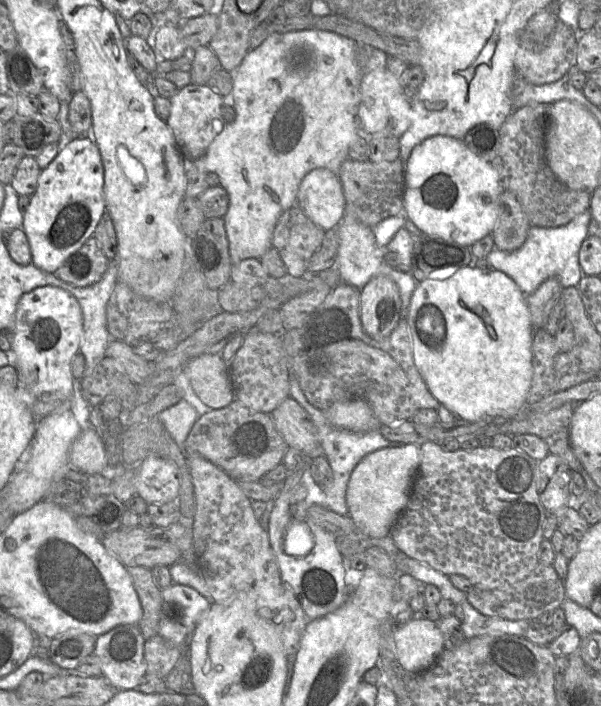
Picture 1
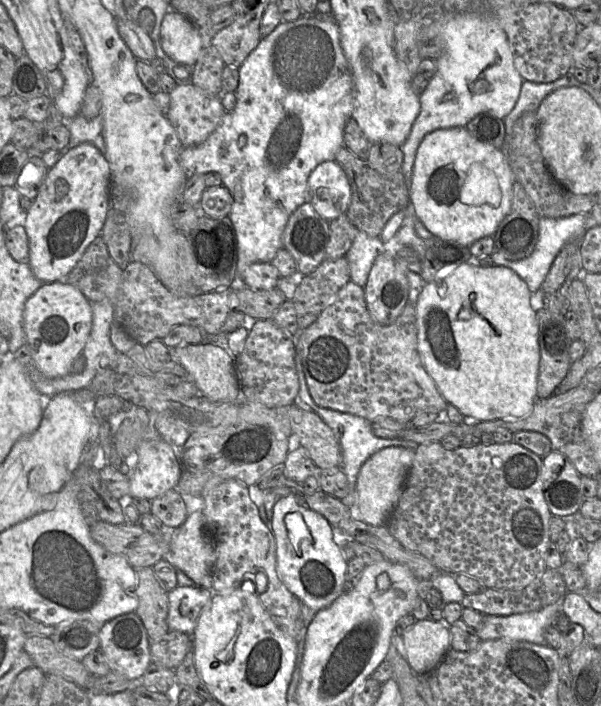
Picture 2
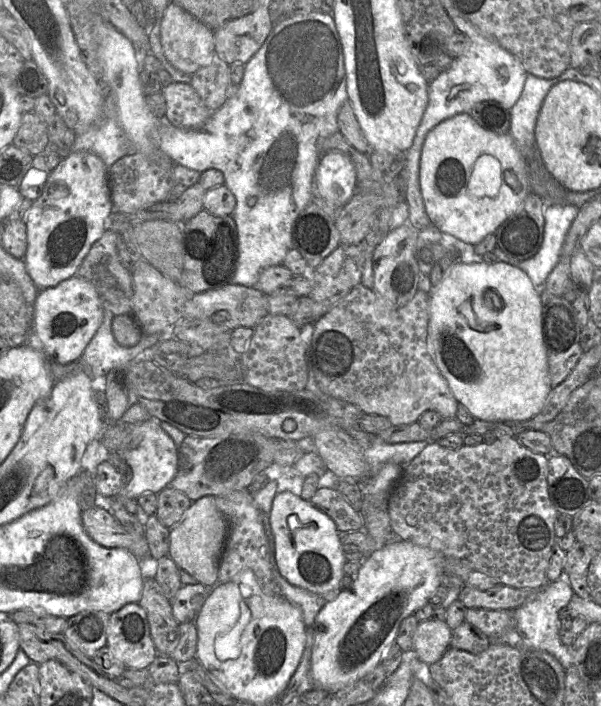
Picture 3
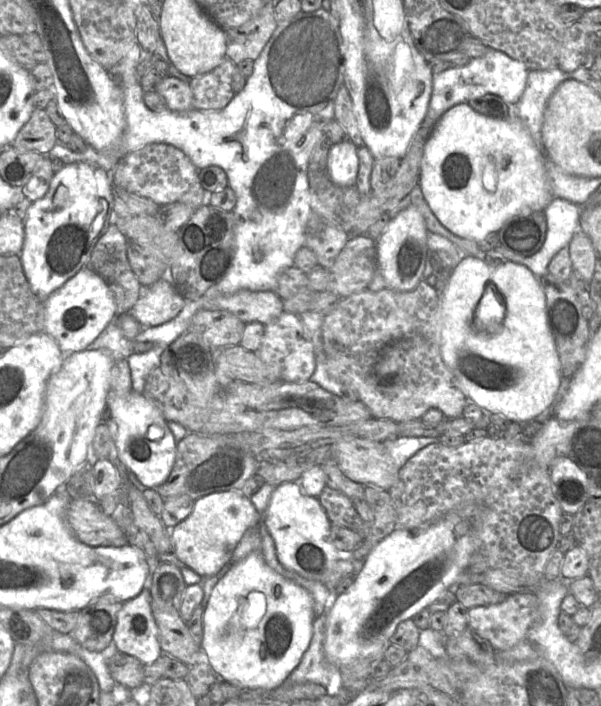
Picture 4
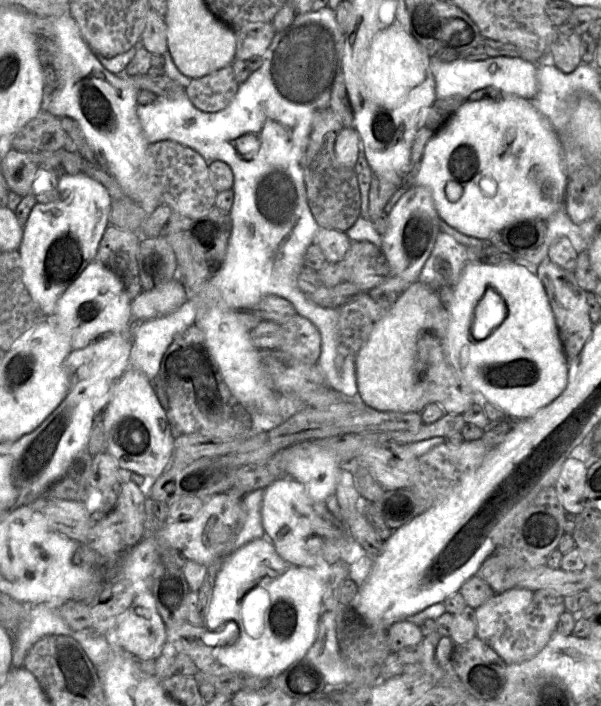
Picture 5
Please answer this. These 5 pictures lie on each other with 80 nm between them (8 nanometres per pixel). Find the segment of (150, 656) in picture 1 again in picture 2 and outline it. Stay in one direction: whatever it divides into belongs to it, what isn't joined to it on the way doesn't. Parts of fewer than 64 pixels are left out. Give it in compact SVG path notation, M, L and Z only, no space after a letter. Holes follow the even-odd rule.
M177 630L150 641L151 661L170 669L176 669L191 649L192 637Z

